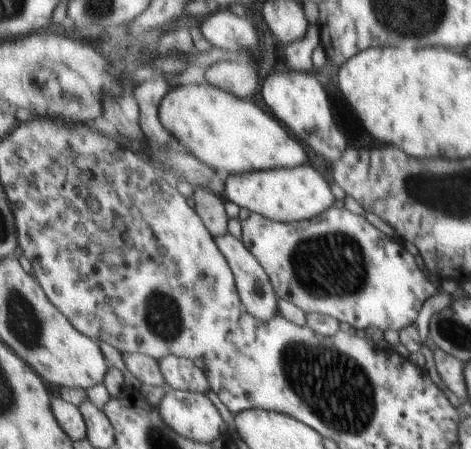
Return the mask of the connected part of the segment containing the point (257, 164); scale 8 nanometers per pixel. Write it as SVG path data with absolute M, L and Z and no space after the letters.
M212 83L174 88L160 102L160 122L188 152L217 170L220 176L308 163L308 150L302 148L302 142L292 138L270 112L254 102L240 100Z

